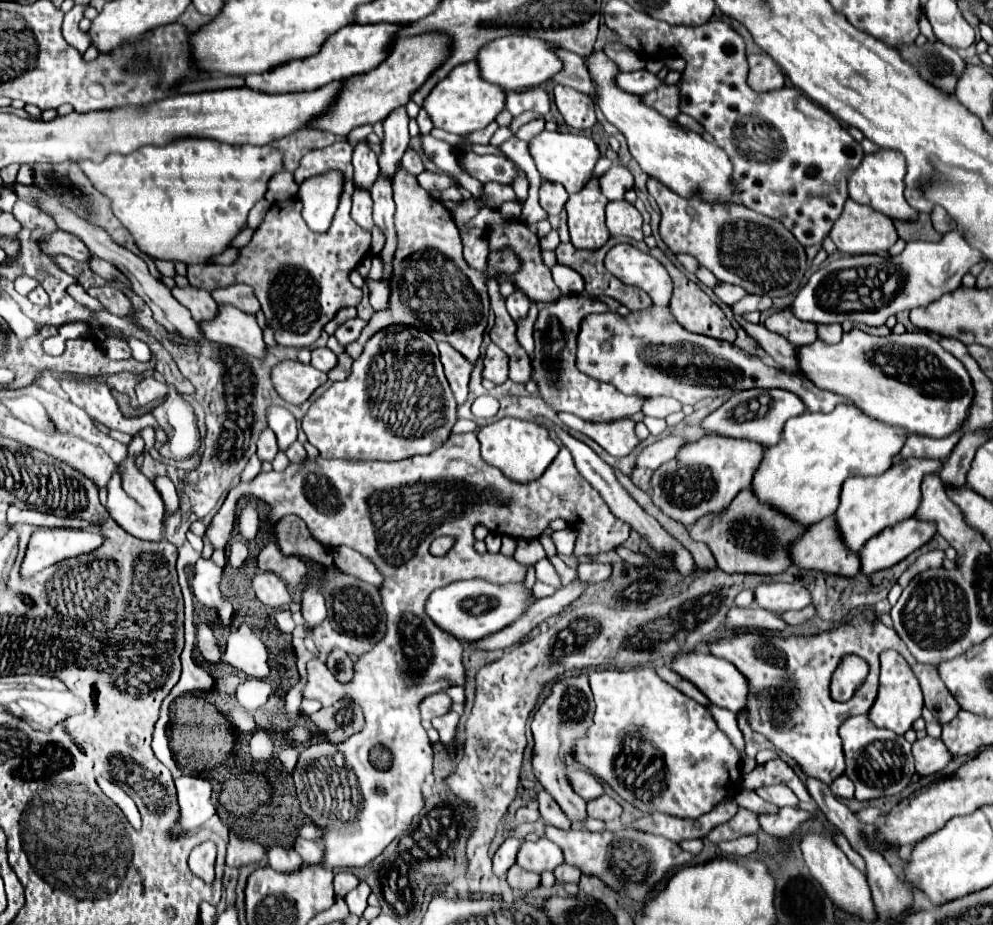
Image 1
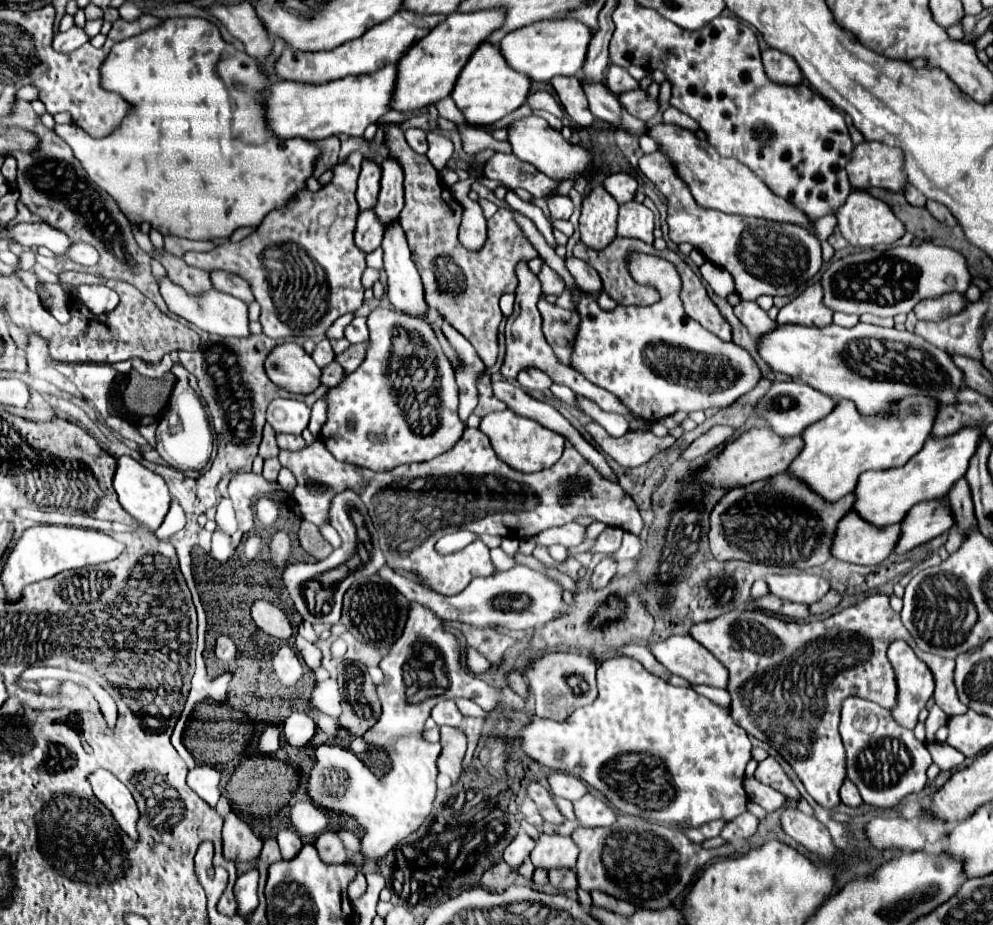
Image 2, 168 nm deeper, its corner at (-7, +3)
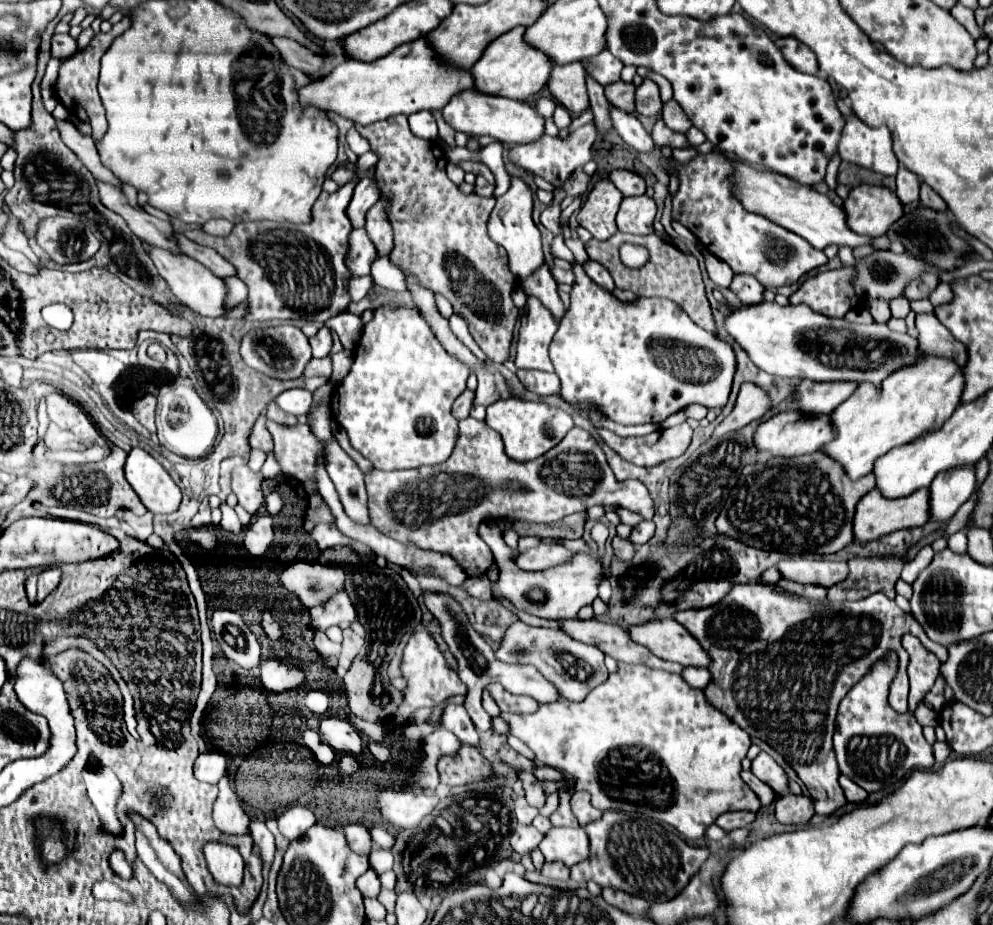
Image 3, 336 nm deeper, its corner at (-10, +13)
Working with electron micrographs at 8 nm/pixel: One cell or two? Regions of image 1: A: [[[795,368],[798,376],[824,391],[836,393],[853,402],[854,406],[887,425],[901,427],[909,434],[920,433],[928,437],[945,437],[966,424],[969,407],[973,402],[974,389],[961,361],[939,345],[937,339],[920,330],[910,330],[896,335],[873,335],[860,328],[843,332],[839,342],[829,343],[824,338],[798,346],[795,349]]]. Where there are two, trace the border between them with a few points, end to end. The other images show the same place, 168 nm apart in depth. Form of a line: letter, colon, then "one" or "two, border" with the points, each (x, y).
A: one

